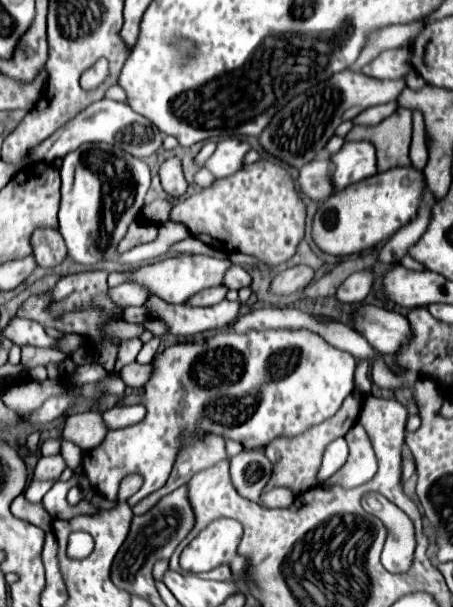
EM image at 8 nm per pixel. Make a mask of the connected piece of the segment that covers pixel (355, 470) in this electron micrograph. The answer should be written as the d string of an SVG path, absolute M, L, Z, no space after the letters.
M356 423L344 439L348 441L350 457L346 465L336 475L332 475L324 485L342 483L344 487L358 487L366 483L368 479L372 479L376 473L376 457L374 457L374 451L370 447L364 427Z

